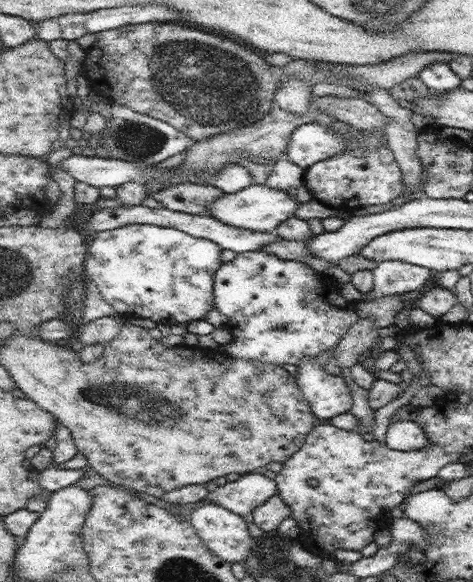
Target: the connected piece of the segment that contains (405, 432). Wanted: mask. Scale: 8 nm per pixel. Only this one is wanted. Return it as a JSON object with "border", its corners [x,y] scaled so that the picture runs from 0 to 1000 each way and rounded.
{"border":[[[844,722],[822,729],[814,746],[814,766],[831,777],[860,777],[860,773],[890,773],[907,766],[907,749],[894,742],[890,732],[873,722]]]}

